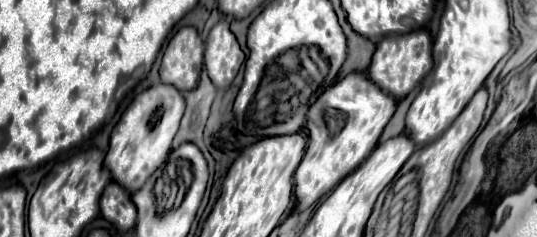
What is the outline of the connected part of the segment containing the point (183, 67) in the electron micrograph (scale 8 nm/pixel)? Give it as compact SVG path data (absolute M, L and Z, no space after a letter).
M183 26L175 32L175 36L169 40L165 52L163 52L163 60L161 60L161 82L167 82L171 86L175 86L177 90L193 90L197 86L201 68L203 68L203 40L197 34L197 30L193 26Z

